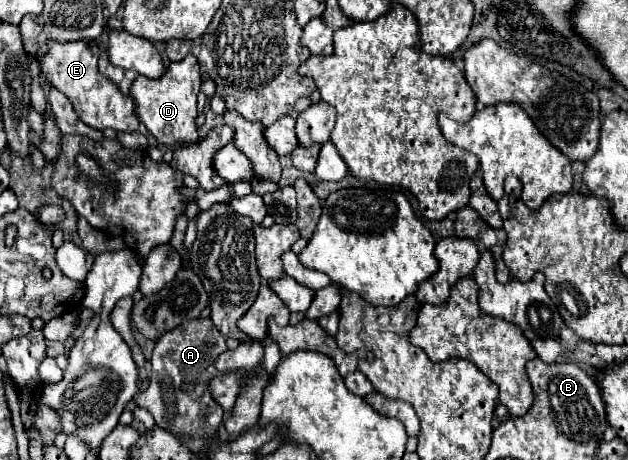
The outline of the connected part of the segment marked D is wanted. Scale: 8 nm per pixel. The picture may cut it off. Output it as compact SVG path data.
M189 54L185 56L181 62L173 62L165 74L157 80L147 80L143 76L139 76L133 84L129 94L135 100L135 112L141 120L141 124L145 124L145 128L149 130L151 136L155 136L155 140L159 144L177 144L177 142L185 142L185 144L195 144L199 140L197 134L197 94L201 88L201 74L199 74L199 64L195 62L195 56Z

